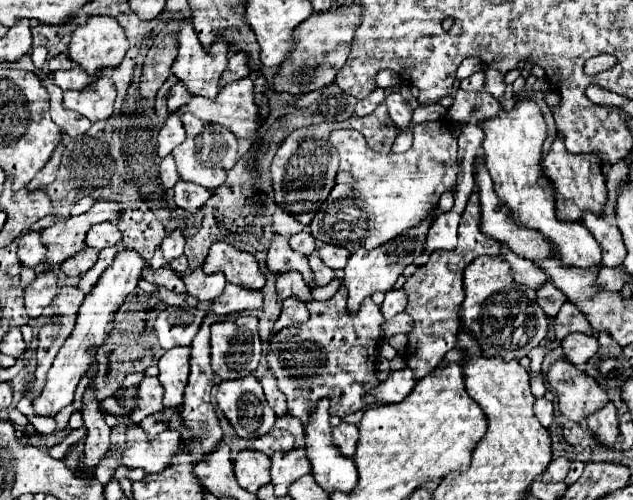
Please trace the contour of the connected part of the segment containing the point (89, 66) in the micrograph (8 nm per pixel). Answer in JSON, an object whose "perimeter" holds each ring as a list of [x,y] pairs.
{"perimeter":[[[89,17],[85,25],[79,25],[73,31],[67,55],[75,63],[79,63],[89,75],[95,75],[101,69],[117,67],[123,61],[127,49],[129,49],[129,41],[123,33],[123,27],[117,23],[117,19],[113,19],[113,17]]]}

